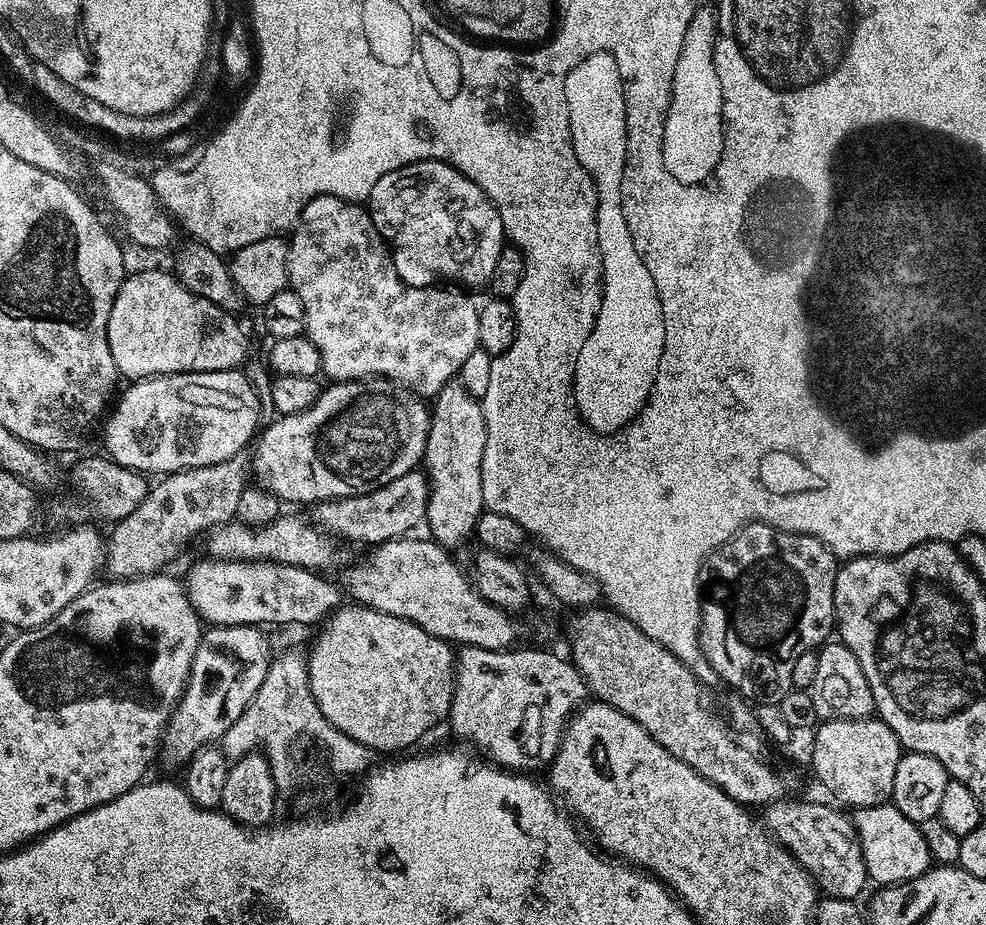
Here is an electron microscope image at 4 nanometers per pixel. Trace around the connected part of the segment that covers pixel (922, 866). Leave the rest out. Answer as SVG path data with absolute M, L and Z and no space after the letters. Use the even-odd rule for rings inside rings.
M889 802L869 808L857 808L854 812L854 823L873 885L901 884L918 878L933 867L934 861L926 846L926 838L922 838L919 823L906 818L906 814L902 814L902 810L898 810L895 804Z

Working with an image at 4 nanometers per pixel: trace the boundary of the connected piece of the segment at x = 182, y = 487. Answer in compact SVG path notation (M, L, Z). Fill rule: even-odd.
M233 458L201 468L185 468L182 472L165 475L163 480L164 484L153 483L142 504L111 529L112 537L106 540L109 577L151 576L157 571L156 560L166 563L183 544L191 542L192 536L225 523L224 506L230 512L241 501L243 489L250 480L250 464L247 459Z

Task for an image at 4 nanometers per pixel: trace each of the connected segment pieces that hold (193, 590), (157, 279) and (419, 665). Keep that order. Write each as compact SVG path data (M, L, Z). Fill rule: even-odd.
M203 558L188 572L186 591L190 602L201 617L213 616L216 624L242 624L242 618L250 618L250 592L258 590L258 576L274 576L274 564L263 560L213 560Z
M148 268L145 272L136 272L125 275L124 281L120 283L118 294L112 303L110 318L108 319L108 341L110 342L110 354L116 363L116 371L121 377L128 376L129 381L141 380L147 376L161 376L171 372L222 372L235 369L248 356L248 336L240 329L240 324L236 321L235 315L229 314L196 293L192 293L186 286L176 278L171 271L159 272L156 268Z
M355 602L349 603L347 606L341 606L319 625L320 633L316 636L316 641L312 644L312 652L308 656L308 677L310 678L310 686L312 691L317 694L332 696L332 704L338 711L344 712L344 717L338 720L338 727L345 732L350 738L354 738L358 742L362 742L367 746L380 752L392 752L388 754L396 754L399 748L408 748L411 744L416 744L439 720L443 721L447 717L448 711L452 708L452 695L456 689L456 657L453 645L449 641L430 635L426 630L422 630L422 626L418 626L414 622L410 622L406 618L398 618L394 614L386 614L379 612L373 608L365 608Z

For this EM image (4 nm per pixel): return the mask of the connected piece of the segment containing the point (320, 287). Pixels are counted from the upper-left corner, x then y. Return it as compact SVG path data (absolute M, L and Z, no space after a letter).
M318 196L313 198L307 205L303 207L303 216L298 224L295 225L294 231L290 236L290 243L288 245L288 285L287 287L291 289L294 294L301 299L302 306L305 310L304 318L304 332L307 335L309 344L314 345L318 350L320 355L320 368L322 372L325 372L329 377L329 381L335 382L338 380L366 380L369 378L383 378L385 380L394 380L397 384L401 386L407 386L416 393L417 396L421 398L435 398L439 394L439 390L436 389L438 386L438 378L444 377L444 370L446 370L446 362L458 362L458 354L460 354L460 334L464 334L464 294L461 289L458 290L456 286L444 286L444 294L442 294L442 304L440 304L440 286L429 286L426 288L419 288L418 286L408 286L406 282L402 282L402 278L398 274L398 270L394 266L392 261L392 254L387 244L380 236L380 231L374 226L372 217L368 215L367 211L359 203L353 202L351 200L344 200L341 196Z

